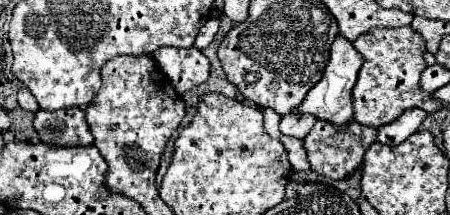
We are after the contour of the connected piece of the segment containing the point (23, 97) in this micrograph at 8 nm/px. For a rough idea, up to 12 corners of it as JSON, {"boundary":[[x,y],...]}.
{"boundary":[[26,87],[18,91],[24,111],[38,111],[34,95]]}

